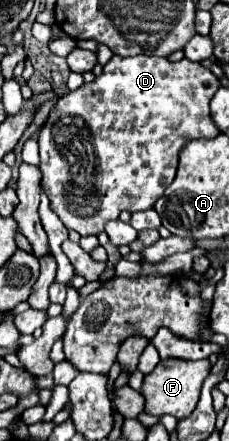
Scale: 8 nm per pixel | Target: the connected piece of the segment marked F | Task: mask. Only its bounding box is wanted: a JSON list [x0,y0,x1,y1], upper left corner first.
[141,358,209,418]

